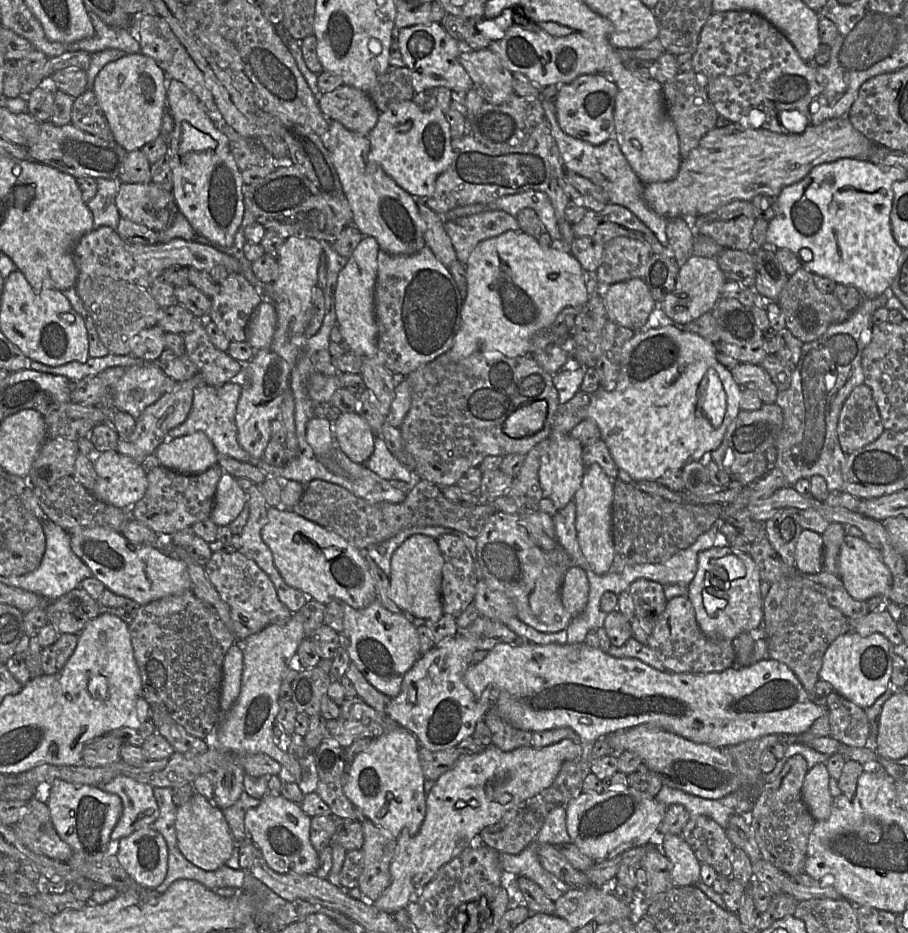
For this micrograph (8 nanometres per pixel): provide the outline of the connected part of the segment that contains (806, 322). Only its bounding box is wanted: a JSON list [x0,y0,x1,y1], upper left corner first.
[776,267,851,342]

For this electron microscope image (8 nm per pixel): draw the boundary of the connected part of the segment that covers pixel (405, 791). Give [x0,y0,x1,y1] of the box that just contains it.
[343,727,425,839]

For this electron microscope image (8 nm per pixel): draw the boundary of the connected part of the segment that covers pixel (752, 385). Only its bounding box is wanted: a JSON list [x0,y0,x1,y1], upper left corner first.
[731,363,780,404]

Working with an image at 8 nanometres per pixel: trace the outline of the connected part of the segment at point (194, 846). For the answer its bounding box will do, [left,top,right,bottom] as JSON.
[175,793,235,871]

